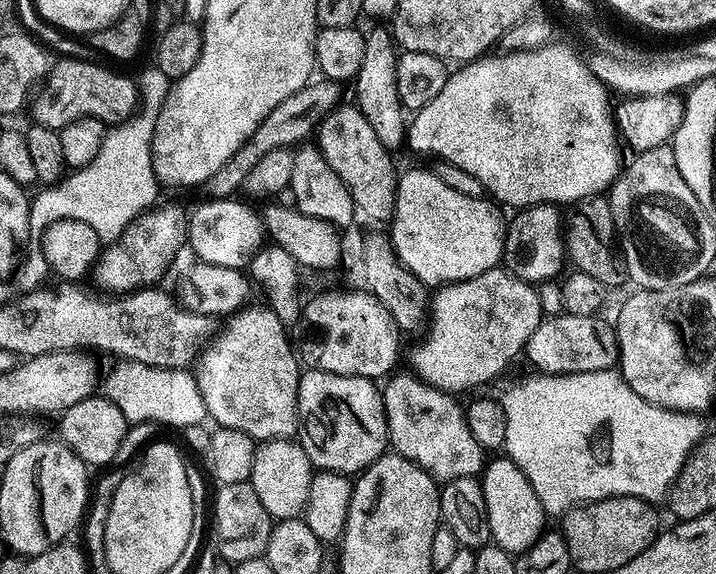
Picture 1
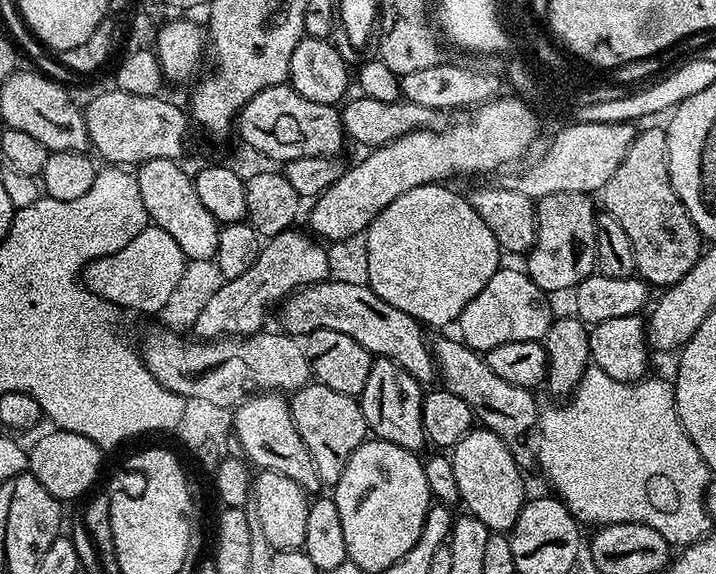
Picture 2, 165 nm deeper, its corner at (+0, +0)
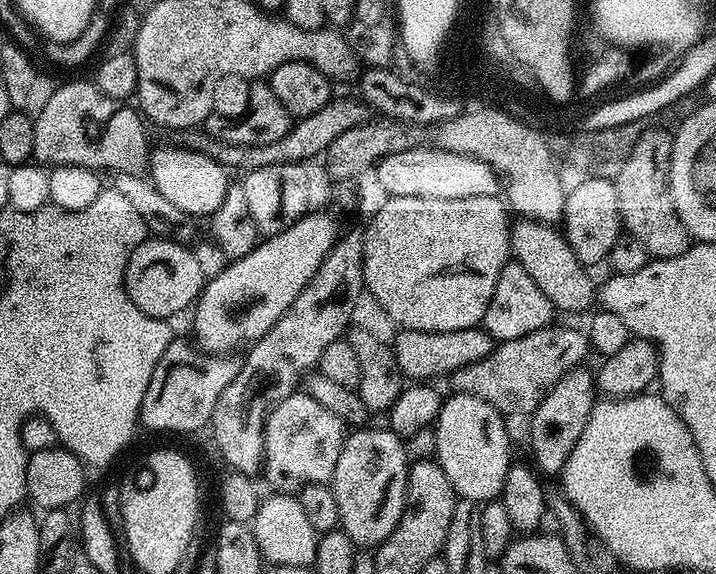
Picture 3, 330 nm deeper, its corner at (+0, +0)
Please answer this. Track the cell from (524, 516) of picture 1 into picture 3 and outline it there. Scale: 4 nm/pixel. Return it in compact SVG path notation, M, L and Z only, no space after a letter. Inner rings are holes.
M461 392L449 395L441 403L440 413L435 422L436 450L434 459L440 469L450 478L457 497L461 500L487 502L497 499L504 491L506 474L514 463L512 448L508 445L508 428L505 417L501 416L490 402L474 398Z

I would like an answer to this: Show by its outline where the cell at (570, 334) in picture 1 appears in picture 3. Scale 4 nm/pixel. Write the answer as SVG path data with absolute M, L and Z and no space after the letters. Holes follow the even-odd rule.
M480 326L445 332L423 332L410 328L397 333L394 339L396 361L401 373L412 382L432 382L435 376L451 377L453 372L470 366L470 362L482 362L482 358L486 358L494 347L492 335Z

